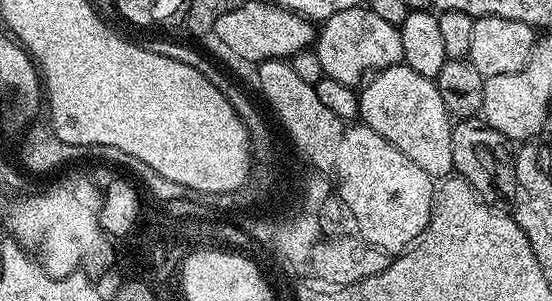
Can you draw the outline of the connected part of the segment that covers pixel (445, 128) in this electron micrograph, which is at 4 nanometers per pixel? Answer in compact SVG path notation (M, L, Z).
M401 62L375 73L359 89L358 95L359 119L365 126L382 134L386 142L398 146L398 150L402 150L414 166L422 166L428 176L447 178L453 175L454 153L450 151L450 138L454 120L442 100L436 80L418 74L418 70L410 70Z

